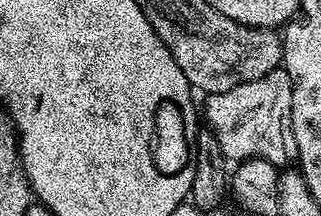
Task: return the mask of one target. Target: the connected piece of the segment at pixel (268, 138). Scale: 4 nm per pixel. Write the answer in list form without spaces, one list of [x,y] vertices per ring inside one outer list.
[[[280,67],[268,77],[241,83],[229,91],[206,94],[205,101],[206,128],[217,135],[217,143],[221,143],[221,151],[228,162],[238,163],[260,157],[276,167],[283,167],[288,164],[287,157],[296,156],[295,136],[291,130],[293,87],[286,69]]]

